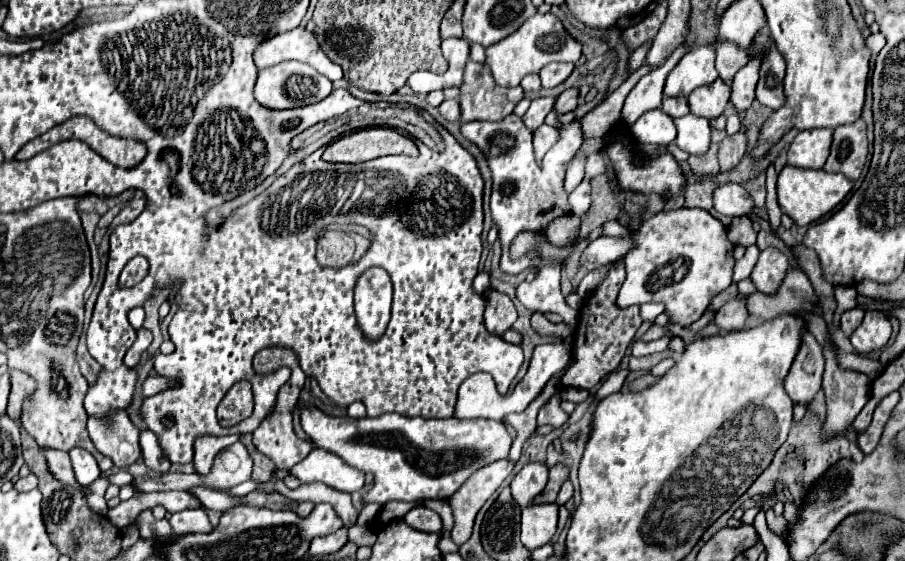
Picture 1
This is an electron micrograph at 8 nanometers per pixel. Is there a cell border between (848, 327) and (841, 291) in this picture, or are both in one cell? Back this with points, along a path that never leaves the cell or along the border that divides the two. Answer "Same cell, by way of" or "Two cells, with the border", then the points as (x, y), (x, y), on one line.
Two cells, with the border (839, 327), (839, 325), (841, 324), (841, 315), (844, 312), (847, 312), (849, 309), (857, 307)

